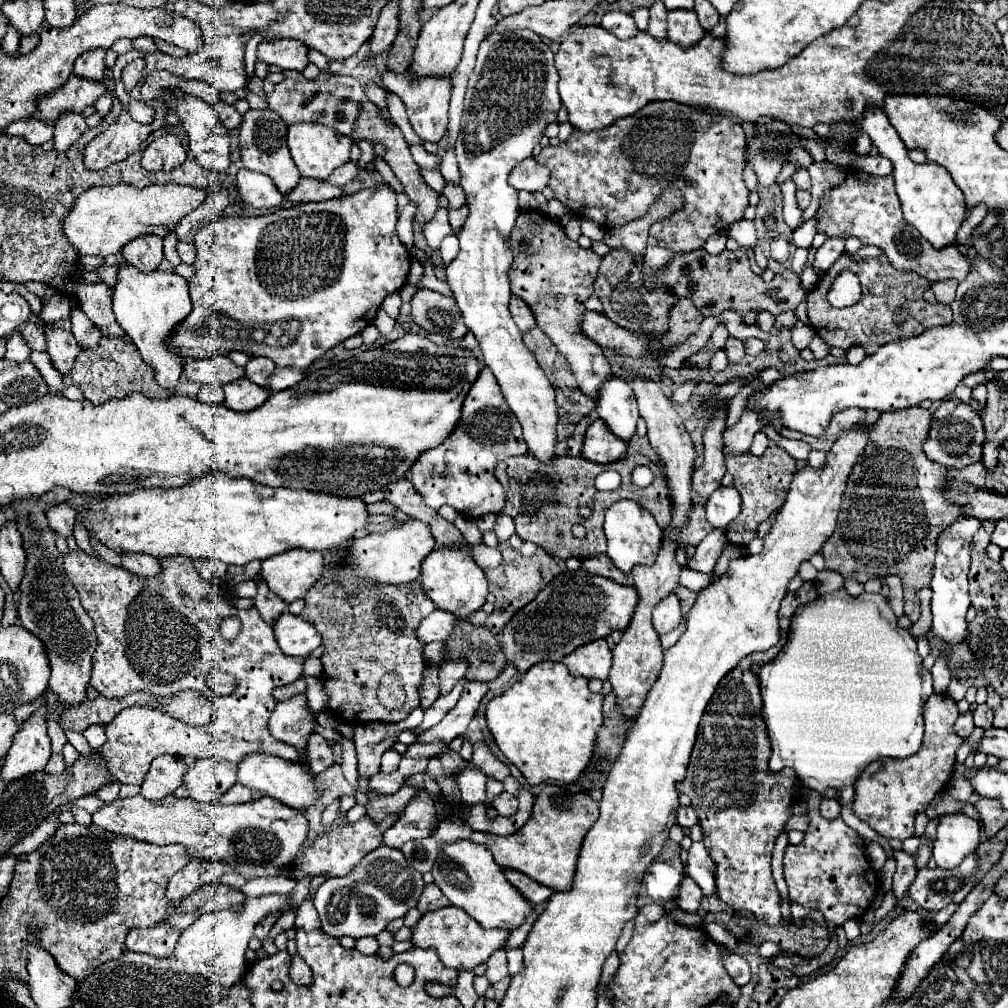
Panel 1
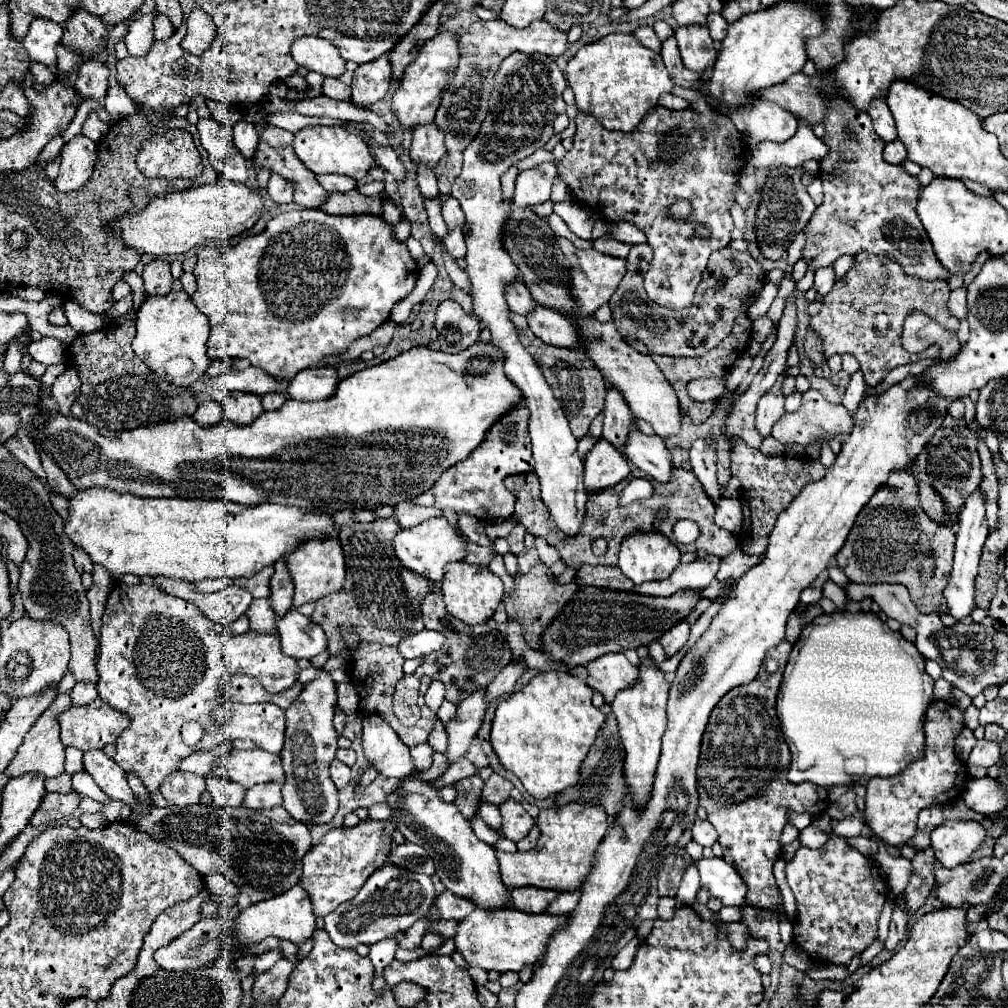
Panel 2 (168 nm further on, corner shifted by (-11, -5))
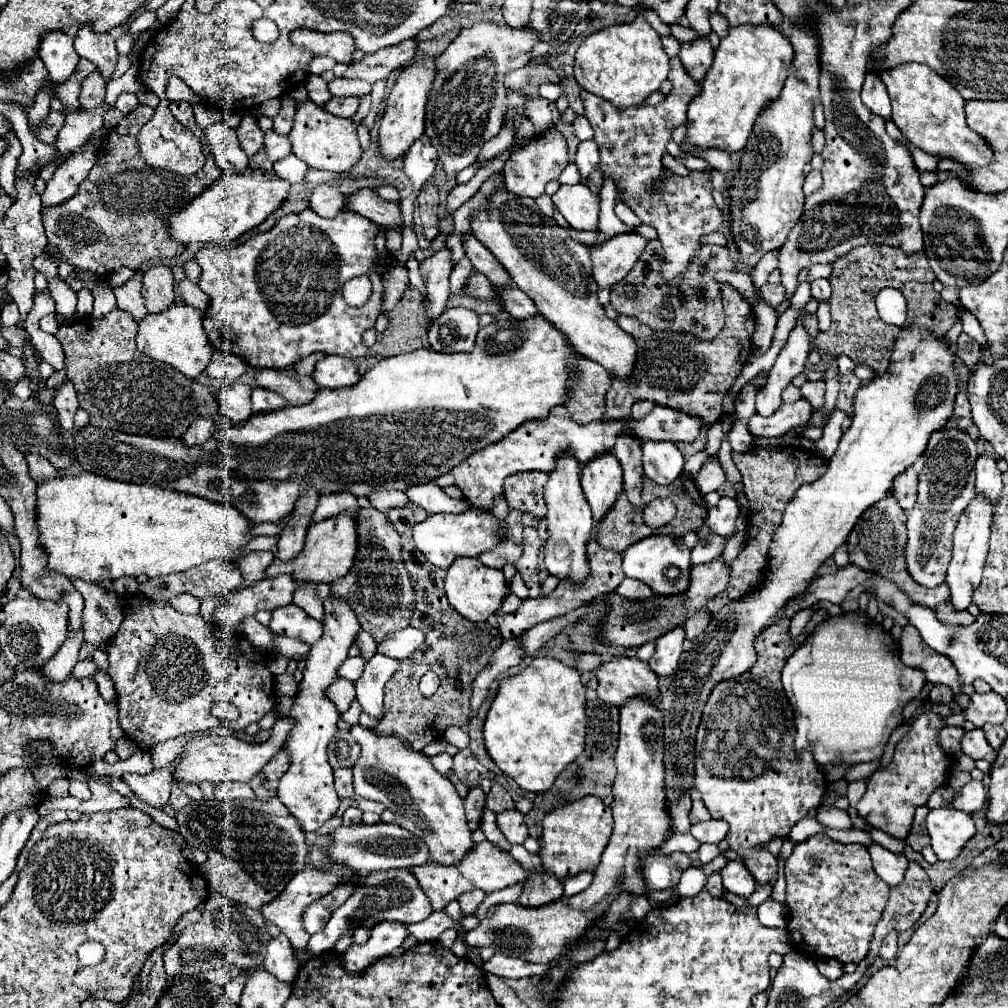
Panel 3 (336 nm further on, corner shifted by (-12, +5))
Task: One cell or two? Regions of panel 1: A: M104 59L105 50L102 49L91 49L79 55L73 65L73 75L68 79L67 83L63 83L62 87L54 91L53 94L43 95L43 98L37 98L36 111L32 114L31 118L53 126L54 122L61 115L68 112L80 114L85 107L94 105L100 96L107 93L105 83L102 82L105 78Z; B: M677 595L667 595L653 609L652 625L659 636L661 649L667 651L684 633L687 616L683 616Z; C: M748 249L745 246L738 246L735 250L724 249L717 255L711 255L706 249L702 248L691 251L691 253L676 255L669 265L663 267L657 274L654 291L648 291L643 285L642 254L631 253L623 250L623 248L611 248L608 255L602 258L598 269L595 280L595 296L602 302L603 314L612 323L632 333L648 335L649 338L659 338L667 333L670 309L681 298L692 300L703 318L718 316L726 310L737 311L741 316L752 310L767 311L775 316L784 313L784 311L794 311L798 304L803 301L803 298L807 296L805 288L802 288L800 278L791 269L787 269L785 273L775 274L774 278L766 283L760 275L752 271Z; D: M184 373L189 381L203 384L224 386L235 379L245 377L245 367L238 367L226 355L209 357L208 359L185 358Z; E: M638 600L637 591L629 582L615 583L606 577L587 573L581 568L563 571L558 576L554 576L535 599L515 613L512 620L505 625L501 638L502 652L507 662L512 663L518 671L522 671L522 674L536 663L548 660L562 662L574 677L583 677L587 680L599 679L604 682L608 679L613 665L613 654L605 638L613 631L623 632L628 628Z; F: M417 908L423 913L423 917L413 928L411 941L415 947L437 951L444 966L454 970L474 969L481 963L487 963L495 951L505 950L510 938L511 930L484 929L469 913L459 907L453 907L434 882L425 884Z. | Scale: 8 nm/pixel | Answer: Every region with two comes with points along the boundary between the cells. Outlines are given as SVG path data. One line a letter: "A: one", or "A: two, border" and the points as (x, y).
A: two, border (73, 75), (87, 78), (101, 82)
B: two, border (683, 616), (673, 629), (659, 636)
C: one
D: one
E: two, border (604, 638), (597, 638), (578, 646), (560, 661)
F: two, border (451, 905), (429, 910), (423, 914)

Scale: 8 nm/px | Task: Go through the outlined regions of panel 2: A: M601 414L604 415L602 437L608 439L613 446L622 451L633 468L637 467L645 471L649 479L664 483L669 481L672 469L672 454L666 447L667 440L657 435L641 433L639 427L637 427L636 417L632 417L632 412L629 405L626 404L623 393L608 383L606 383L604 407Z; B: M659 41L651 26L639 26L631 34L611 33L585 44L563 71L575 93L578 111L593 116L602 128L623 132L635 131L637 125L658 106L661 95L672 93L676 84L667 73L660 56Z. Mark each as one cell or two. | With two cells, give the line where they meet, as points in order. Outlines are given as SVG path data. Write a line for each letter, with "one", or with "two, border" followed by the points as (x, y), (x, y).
A: two, border (632, 417), (625, 441), (622, 444), (623, 451)
B: two, border (632, 34), (645, 46), (659, 53)

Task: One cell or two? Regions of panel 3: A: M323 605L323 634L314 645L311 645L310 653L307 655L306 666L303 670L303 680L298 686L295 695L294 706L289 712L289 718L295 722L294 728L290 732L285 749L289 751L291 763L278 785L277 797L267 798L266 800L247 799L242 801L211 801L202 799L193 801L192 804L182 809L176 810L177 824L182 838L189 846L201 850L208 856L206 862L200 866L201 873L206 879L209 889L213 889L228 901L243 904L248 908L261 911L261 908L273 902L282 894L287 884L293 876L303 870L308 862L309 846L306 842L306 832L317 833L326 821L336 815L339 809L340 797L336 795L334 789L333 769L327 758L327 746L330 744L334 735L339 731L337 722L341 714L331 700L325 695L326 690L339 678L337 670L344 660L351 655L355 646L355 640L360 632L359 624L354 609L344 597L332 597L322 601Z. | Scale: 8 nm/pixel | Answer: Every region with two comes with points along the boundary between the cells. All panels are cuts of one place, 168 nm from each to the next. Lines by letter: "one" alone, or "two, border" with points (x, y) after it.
A: two, border (276, 797), (294, 818), (298, 826), (305, 832)

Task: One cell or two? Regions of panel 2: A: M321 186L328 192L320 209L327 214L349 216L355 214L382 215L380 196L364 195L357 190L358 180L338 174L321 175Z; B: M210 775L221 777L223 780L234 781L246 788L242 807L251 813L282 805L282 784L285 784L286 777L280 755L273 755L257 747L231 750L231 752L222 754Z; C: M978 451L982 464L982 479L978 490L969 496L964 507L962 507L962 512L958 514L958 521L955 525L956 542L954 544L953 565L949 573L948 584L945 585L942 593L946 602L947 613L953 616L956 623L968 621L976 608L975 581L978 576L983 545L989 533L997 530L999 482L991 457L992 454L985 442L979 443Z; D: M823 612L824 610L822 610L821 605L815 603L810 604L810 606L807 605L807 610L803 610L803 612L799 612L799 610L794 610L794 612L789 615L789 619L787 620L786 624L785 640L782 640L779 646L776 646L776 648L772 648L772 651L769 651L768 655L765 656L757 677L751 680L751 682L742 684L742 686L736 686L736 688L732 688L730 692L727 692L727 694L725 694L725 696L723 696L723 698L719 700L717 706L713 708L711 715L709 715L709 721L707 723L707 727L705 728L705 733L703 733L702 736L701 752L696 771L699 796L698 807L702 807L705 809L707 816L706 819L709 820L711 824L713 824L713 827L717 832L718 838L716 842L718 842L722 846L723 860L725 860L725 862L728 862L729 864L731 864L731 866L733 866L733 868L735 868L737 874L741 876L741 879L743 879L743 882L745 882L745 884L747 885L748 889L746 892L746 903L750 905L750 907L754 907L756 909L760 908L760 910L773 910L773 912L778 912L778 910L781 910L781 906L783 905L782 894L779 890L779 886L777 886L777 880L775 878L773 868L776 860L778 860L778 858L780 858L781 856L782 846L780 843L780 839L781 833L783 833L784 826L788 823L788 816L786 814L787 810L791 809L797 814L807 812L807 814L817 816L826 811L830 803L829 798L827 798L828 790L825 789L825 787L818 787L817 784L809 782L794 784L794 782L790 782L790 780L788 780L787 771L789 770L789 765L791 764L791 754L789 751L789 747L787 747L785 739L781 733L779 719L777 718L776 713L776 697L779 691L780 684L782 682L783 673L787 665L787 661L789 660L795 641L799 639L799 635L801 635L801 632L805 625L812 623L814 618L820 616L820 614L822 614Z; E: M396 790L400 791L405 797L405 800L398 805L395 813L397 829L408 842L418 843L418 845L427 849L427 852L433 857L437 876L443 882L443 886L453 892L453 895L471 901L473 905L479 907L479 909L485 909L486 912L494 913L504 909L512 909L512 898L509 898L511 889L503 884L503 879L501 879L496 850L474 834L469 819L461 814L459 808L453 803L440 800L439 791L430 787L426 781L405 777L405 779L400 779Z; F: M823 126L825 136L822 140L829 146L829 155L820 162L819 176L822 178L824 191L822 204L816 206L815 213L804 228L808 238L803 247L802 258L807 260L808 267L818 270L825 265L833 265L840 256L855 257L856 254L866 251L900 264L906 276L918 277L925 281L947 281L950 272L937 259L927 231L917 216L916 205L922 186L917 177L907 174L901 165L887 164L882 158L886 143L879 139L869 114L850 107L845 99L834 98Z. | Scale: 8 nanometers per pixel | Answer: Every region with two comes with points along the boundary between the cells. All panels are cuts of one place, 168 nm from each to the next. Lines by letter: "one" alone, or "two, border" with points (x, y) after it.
A: two, border (356, 189), (353, 188), (346, 192), (330, 191), (328, 193)
B: two, border (281, 785), (276, 782), (265, 782), (246, 789)
C: two, border (978, 489), (983, 495), (984, 516), (989, 532)
D: one
E: one
F: one

